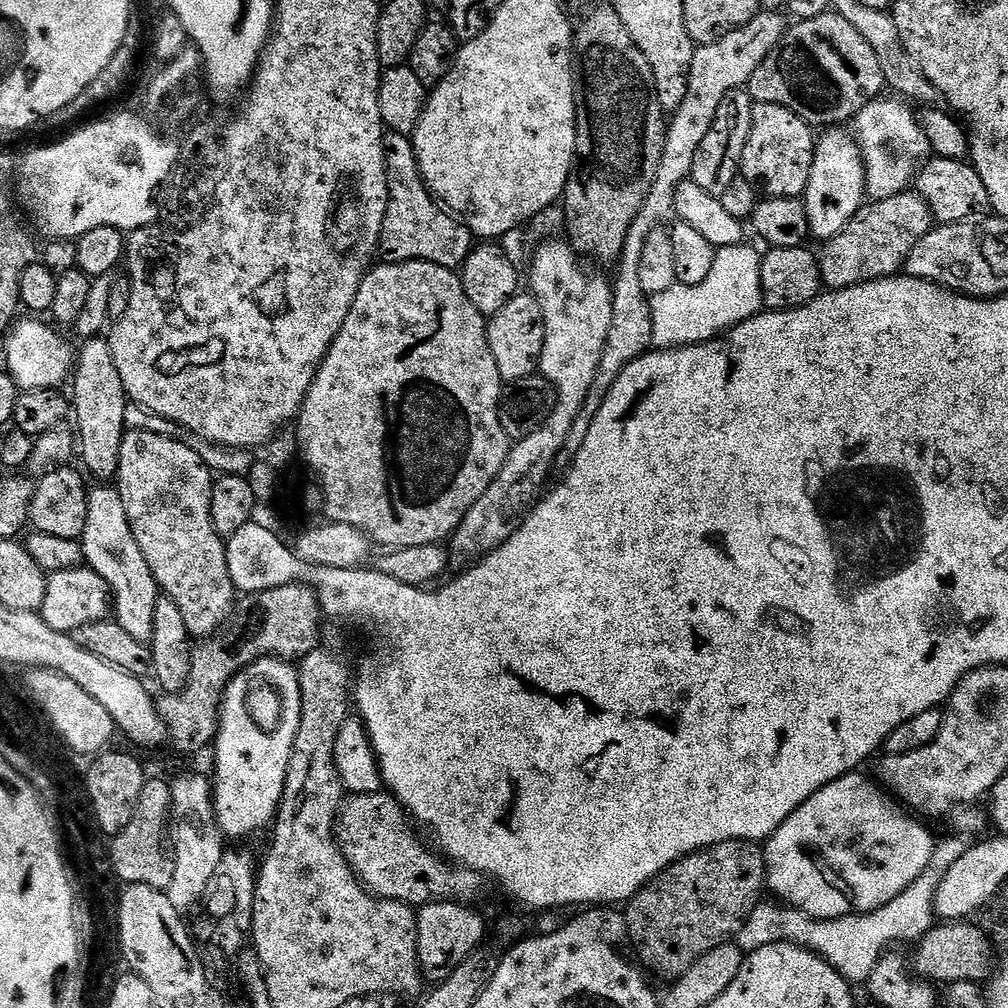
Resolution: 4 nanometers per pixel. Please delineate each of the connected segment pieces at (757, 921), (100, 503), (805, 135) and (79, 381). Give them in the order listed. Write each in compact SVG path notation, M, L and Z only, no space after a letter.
M904 898L891 900L886 906L873 912L843 916L837 920L815 920L798 908L785 906L780 902L761 902L742 926L739 939L748 940L742 944L745 953L758 950L767 944L796 944L800 948L809 948L813 954L821 956L831 968L838 970L838 974L845 980L859 986L870 978L870 974L874 974L881 958L889 950L895 949L892 948L895 944L911 945L919 942L934 927L931 915L906 917L910 912L906 901Z
M104 486L93 487L88 497L86 530L80 539L82 545L83 561L87 567L103 578L108 584L108 589L112 592L114 601L114 619L117 624L122 626L122 630L126 630L126 634L130 634L130 638L135 640L151 641L155 630L155 612L157 603L161 599L162 593L160 585L157 584L150 570L149 562L142 553L141 547L138 546L137 539L134 538L132 527L129 524L128 512L125 510L124 500L117 487L107 492Z
M756 104L752 110L752 129L742 154L740 170L743 179L764 191L769 197L803 197L810 182L810 170L816 153L812 128L798 112L777 104Z
M107 339L88 340L84 349L79 349L74 360L74 379L71 381L70 404L80 426L84 464L104 482L107 476L115 477L120 471L120 451L128 420L130 401L114 362L112 347Z

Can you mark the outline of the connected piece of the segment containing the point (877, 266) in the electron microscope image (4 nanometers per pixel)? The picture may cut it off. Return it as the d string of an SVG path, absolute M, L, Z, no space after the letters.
M905 190L886 200L865 203L854 218L819 253L820 278L829 289L849 288L862 282L897 275L907 265L910 250L934 227L934 208L915 191Z

